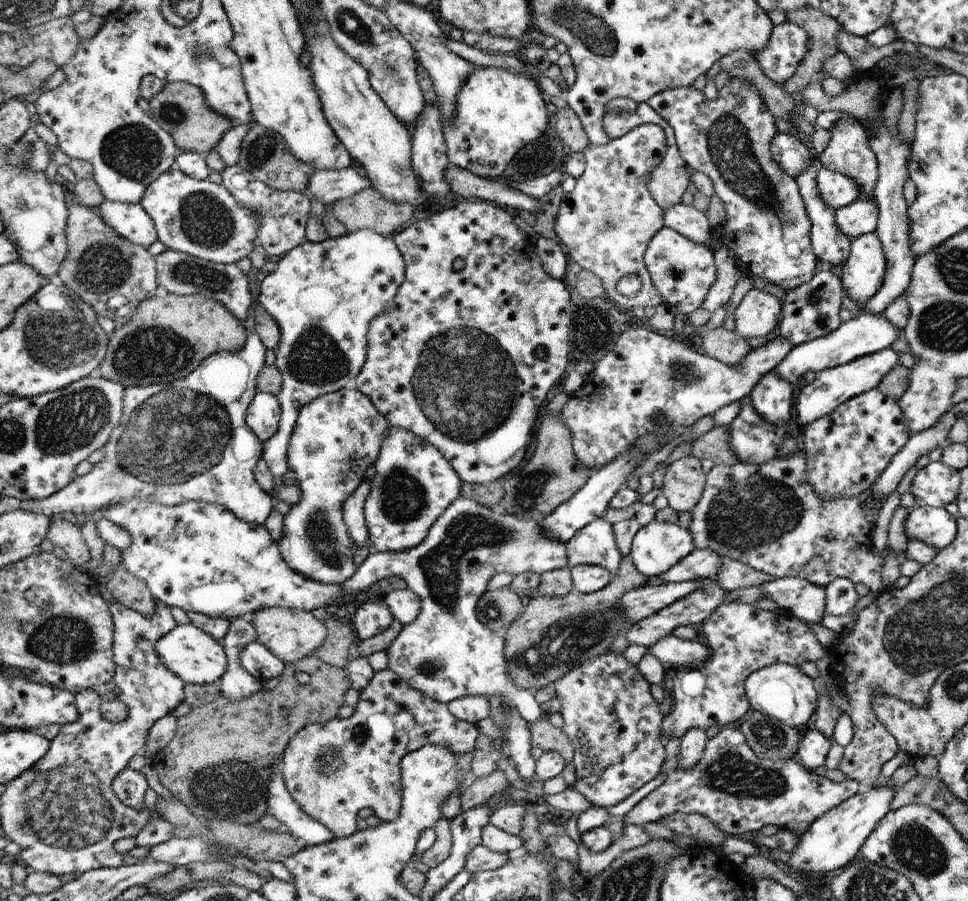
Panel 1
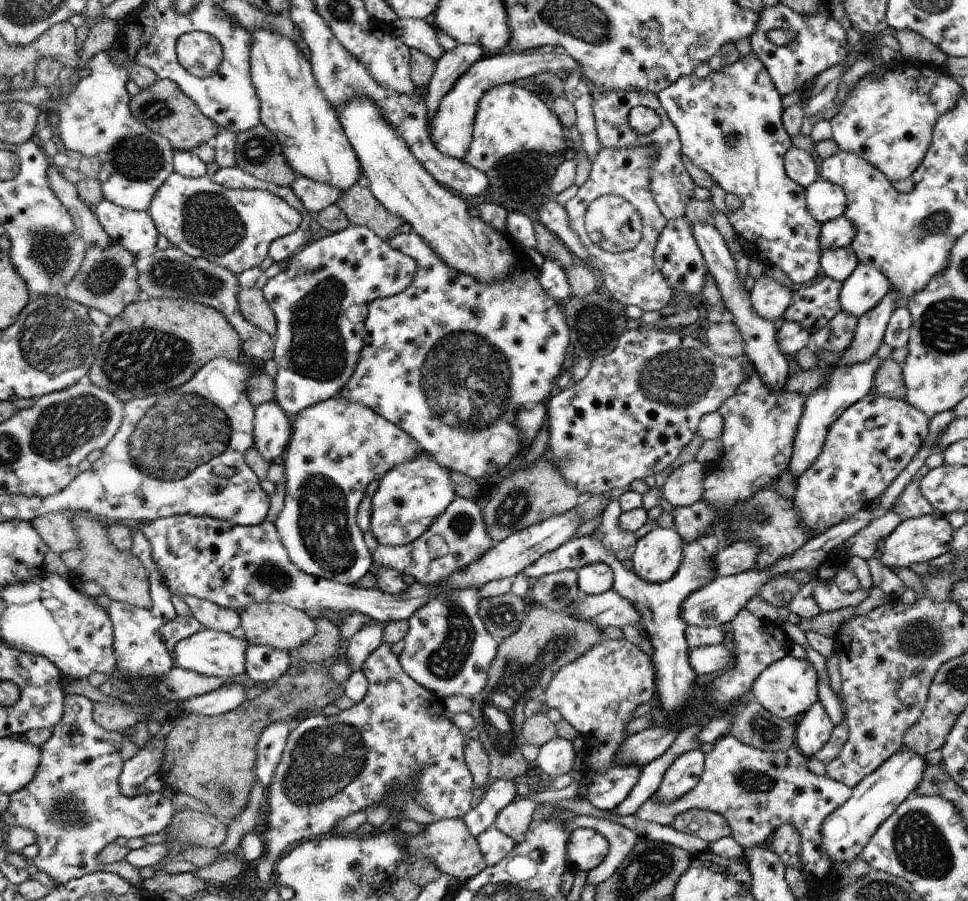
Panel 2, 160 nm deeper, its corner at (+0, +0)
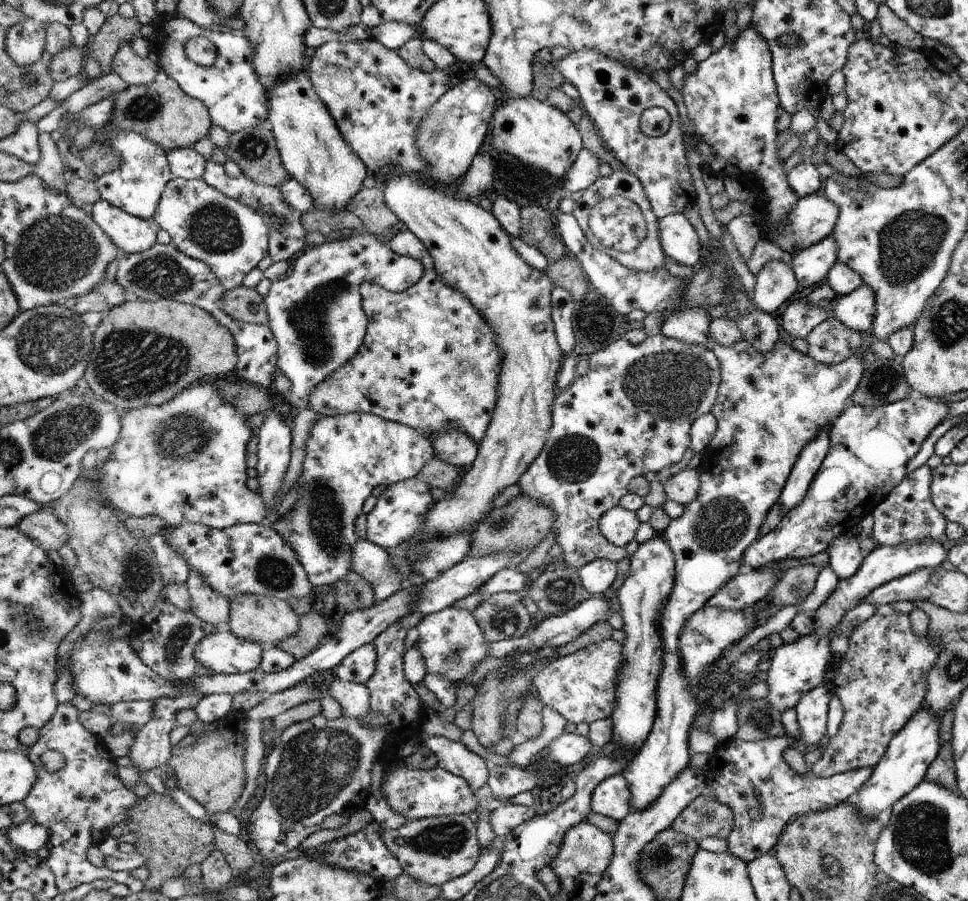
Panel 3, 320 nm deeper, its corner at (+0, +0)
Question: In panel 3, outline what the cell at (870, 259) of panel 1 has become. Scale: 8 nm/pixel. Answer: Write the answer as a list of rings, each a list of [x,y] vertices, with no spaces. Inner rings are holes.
[[[863,284],[849,295],[840,296],[834,305],[833,316],[850,330],[860,334],[870,331],[875,320],[875,292],[868,285]]]

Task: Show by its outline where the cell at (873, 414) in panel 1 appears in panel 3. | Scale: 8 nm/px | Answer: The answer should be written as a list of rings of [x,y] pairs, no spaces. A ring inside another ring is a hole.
[[[919,395],[910,396],[896,401],[895,403],[890,403],[881,407],[861,407],[860,405],[850,404],[850,406],[844,410],[843,414],[832,422],[829,432],[830,446],[828,454],[826,455],[824,462],[820,465],[816,476],[812,479],[812,484],[810,484],[810,488],[806,493],[805,499],[799,505],[796,505],[791,511],[784,514],[778,526],[774,530],[762,538],[756,539],[755,542],[747,548],[740,572],[746,574],[756,567],[771,565],[773,563],[786,560],[786,558],[794,558],[794,560],[810,558],[810,556],[814,556],[814,554],[820,554],[820,552],[827,550],[830,544],[834,542],[835,536],[844,535],[851,531],[854,526],[858,526],[859,522],[864,520],[868,514],[872,514],[872,511],[874,511],[874,509],[878,507],[888,495],[891,494],[892,489],[904,480],[904,477],[907,475],[908,462],[910,462],[916,454],[918,454],[922,443],[927,439],[927,436],[932,432],[932,430],[934,430],[936,426],[946,419],[948,412],[950,412],[949,405],[950,404],[948,402],[935,401],[934,399]]]

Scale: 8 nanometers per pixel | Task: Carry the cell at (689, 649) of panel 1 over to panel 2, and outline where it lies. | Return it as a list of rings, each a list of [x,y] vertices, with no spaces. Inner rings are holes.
[[[727,643],[689,648],[689,661],[697,674],[714,674],[734,668],[735,654]]]

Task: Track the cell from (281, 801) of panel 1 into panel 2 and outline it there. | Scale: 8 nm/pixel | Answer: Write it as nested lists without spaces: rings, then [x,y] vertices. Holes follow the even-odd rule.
[[[284,719],[272,721],[261,732],[255,753],[257,754],[256,774],[257,778],[262,782],[263,787],[269,789],[271,785],[274,771],[280,762],[284,747],[290,734],[291,723]]]

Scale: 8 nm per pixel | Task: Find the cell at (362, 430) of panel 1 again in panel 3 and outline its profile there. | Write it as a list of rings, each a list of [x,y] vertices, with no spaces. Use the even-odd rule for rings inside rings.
[[[348,413],[333,417],[320,417],[320,420],[310,429],[309,437],[306,443],[306,456],[303,462],[303,471],[299,475],[299,489],[301,490],[301,498],[297,501],[295,508],[286,516],[280,517],[272,526],[279,535],[283,537],[284,542],[287,543],[292,550],[296,553],[299,561],[303,564],[303,567],[307,571],[307,579],[315,586],[330,586],[335,584],[337,588],[341,587],[342,580],[351,570],[351,560],[353,557],[353,548],[355,542],[360,539],[354,531],[353,522],[363,512],[363,506],[365,500],[372,494],[374,486],[380,485],[393,485],[398,481],[405,481],[416,477],[420,471],[423,470],[423,466],[432,458],[435,458],[435,452],[432,448],[431,441],[428,440],[428,436],[418,432],[418,430],[403,425],[402,423],[396,423],[395,421],[386,420],[384,417],[372,414],[372,413]]]

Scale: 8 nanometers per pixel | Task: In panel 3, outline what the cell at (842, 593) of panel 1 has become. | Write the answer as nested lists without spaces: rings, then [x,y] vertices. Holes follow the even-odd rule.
[[[852,535],[835,536],[834,542],[827,548],[828,562],[839,580],[854,576],[866,556],[858,542],[858,537]]]

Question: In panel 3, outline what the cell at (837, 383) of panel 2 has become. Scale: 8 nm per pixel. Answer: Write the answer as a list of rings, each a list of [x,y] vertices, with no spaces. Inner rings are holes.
[[[827,427],[822,433],[819,433],[815,440],[811,441],[804,448],[804,452],[800,454],[800,459],[795,464],[787,484],[783,488],[782,498],[779,499],[784,514],[805,499],[810,484],[812,484],[812,479],[816,476],[820,465],[828,454],[830,428]]]

